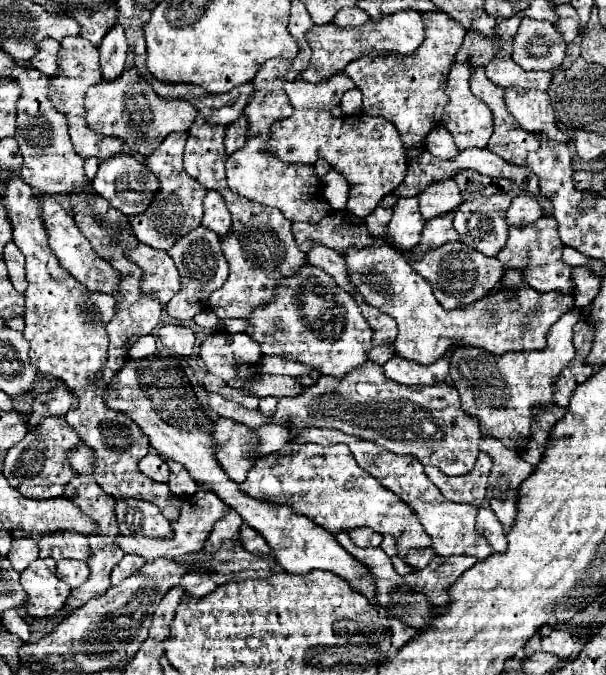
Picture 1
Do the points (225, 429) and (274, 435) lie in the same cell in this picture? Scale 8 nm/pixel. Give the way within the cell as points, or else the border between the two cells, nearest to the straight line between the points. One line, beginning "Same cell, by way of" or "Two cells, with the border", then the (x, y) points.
Two cells, with the border (256, 429), (256, 437), (260, 440), (260, 444), (256, 447), (256, 449), (254, 449), (253, 452), (256, 455), (259, 455), (260, 457)

